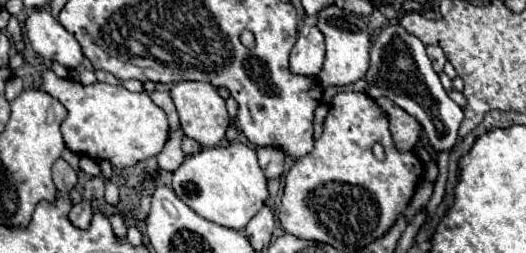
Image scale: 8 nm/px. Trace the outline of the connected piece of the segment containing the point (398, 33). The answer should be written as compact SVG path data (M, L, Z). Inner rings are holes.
M387 24L371 46L371 64L365 76L371 98L385 96L413 116L425 130L435 154L449 152L457 140L457 130L463 120L463 110L447 96L437 72L431 68L431 60L425 54L423 42L409 34L401 24Z

